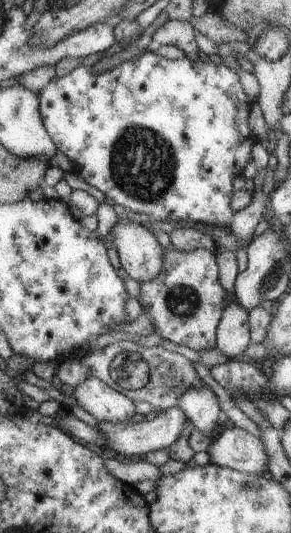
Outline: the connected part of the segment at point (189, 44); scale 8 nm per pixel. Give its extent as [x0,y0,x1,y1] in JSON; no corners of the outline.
[152,20,199,61]

